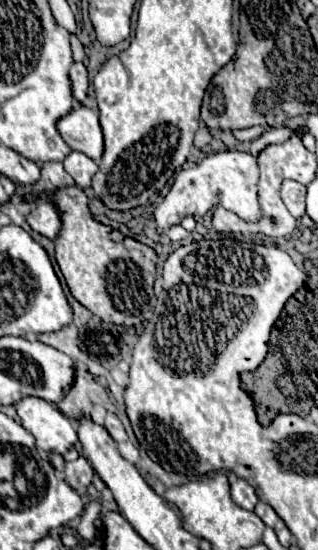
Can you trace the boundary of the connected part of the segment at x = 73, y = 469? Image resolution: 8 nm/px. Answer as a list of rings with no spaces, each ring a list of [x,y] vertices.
[[[83,456],[65,464],[65,482],[73,490],[85,490],[91,484],[93,476],[95,476],[95,470],[91,468],[91,464]]]

